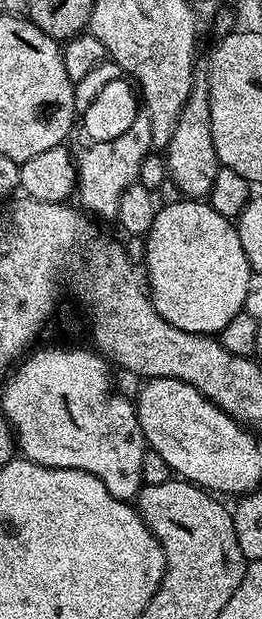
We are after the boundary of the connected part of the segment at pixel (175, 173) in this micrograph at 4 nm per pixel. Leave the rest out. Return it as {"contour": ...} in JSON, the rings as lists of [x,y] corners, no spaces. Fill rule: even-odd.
{"contour":[[[200,74],[195,77],[190,98],[181,110],[164,157],[171,181],[180,188],[185,197],[198,200],[209,195],[211,186],[215,182],[216,172],[220,169],[220,163],[215,146],[212,144],[210,82],[205,75]]]}

